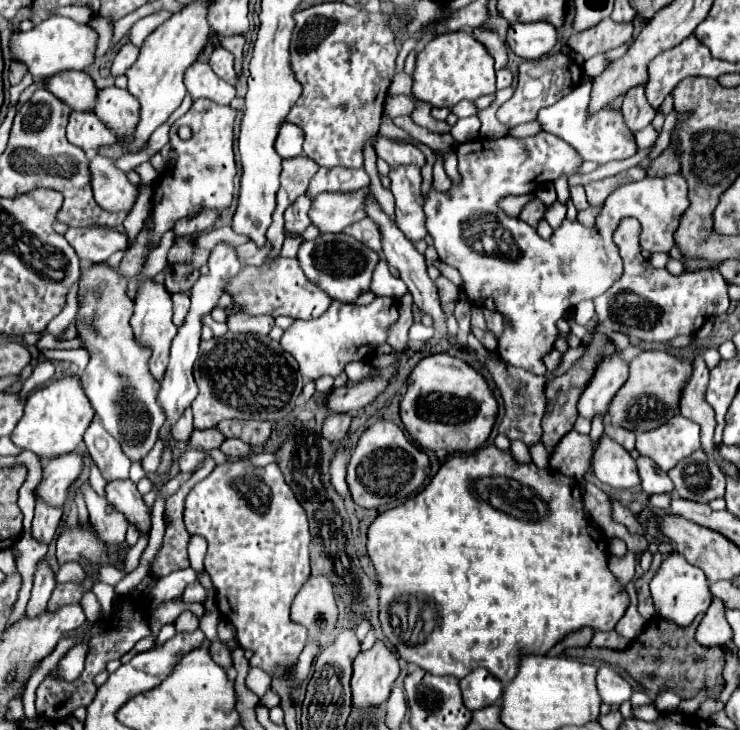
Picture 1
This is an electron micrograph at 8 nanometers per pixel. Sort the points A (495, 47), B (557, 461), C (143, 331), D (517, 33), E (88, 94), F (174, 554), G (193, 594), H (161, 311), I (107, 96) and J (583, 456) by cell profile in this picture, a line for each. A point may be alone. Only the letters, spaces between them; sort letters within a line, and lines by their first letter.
A
B J
C H
D
E
F
G
I

